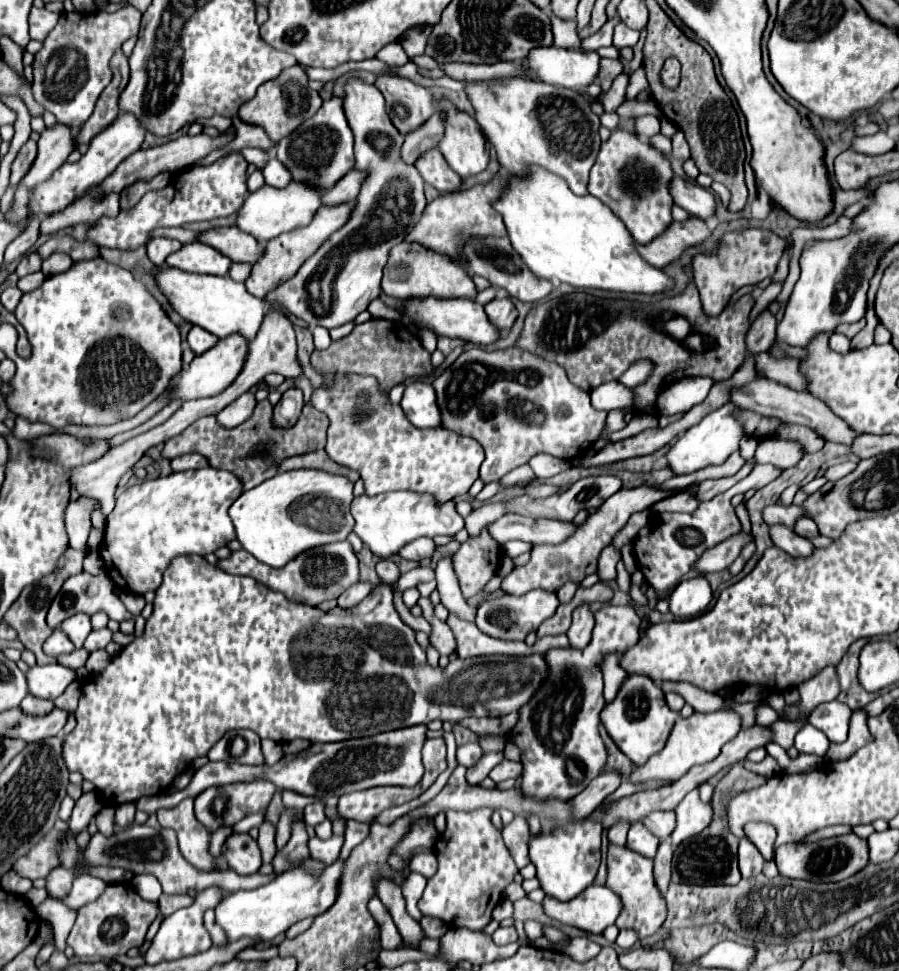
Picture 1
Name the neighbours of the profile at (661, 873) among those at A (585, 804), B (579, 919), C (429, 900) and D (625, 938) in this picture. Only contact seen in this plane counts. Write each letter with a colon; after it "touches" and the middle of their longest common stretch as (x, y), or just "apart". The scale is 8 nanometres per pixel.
A: apart
B: apart
C: apart
D: apart

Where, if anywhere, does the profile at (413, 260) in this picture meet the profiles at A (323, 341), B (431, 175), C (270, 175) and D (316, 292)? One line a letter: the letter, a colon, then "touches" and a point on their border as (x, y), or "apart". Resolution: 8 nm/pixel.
A: apart
B: apart
C: apart
D: touches (386, 263)

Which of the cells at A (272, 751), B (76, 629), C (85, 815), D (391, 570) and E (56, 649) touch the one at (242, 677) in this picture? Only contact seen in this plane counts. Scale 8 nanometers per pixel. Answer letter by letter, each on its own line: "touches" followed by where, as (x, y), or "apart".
A: touches (272, 739)
B: apart
C: touches (100, 796)
D: touches (387, 585)
E: apart

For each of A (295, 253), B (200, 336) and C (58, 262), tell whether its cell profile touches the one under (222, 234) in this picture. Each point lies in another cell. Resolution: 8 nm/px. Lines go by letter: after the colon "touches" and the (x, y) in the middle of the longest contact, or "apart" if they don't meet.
A: touches (260, 256)
B: apart
C: apart

